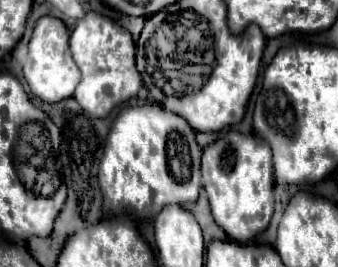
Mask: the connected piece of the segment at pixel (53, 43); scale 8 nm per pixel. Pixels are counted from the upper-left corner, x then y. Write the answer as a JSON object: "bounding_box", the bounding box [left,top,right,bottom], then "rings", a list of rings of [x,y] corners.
{"bounding_box":[24,16,80,104],"rings":[[[42,16],[36,22],[32,40],[28,44],[28,60],[24,64],[24,78],[30,86],[30,92],[40,102],[54,104],[54,102],[72,98],[72,94],[80,82],[80,68],[76,66],[76,62],[70,54],[68,38],[70,38],[70,32],[62,20],[58,20],[54,16]]]}

